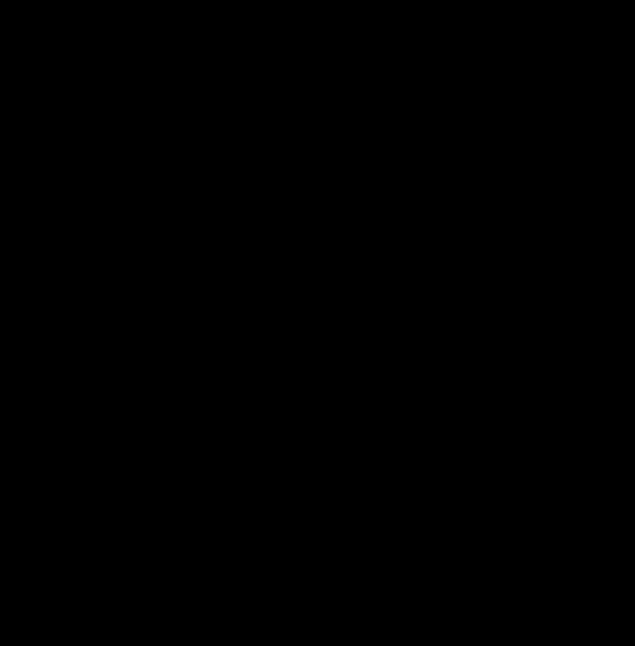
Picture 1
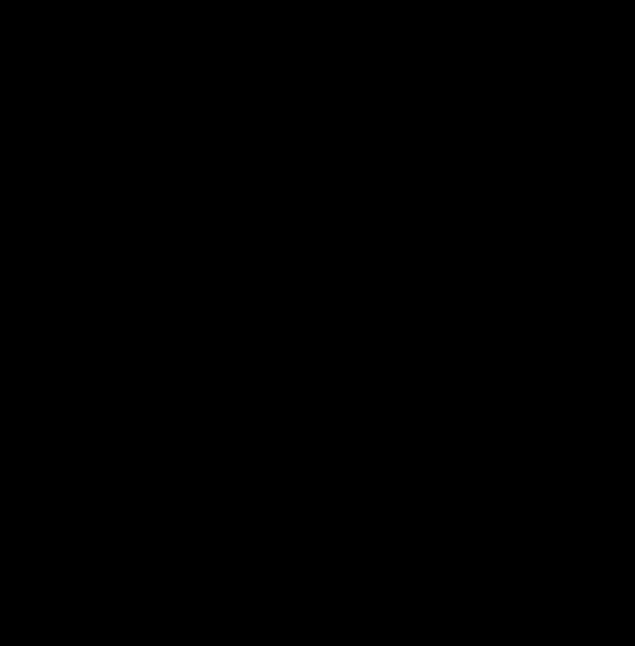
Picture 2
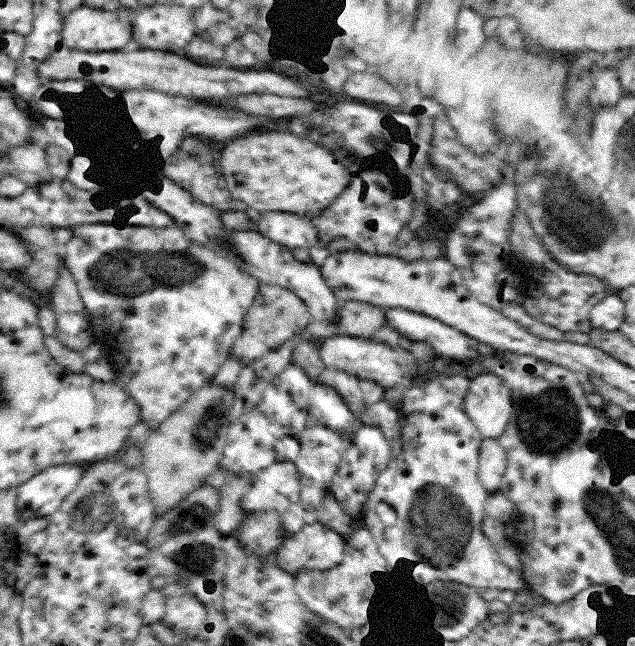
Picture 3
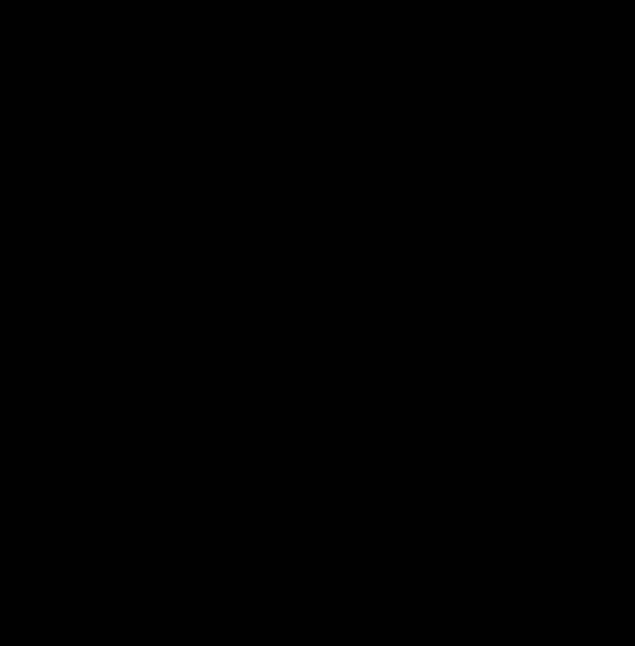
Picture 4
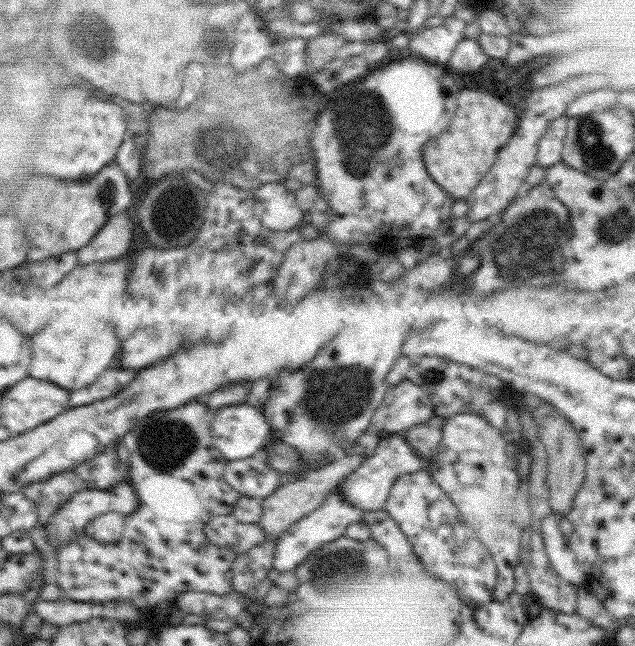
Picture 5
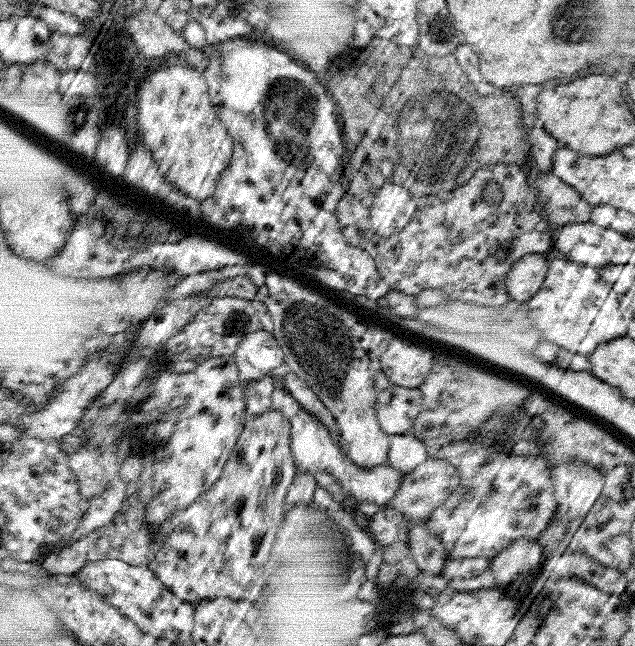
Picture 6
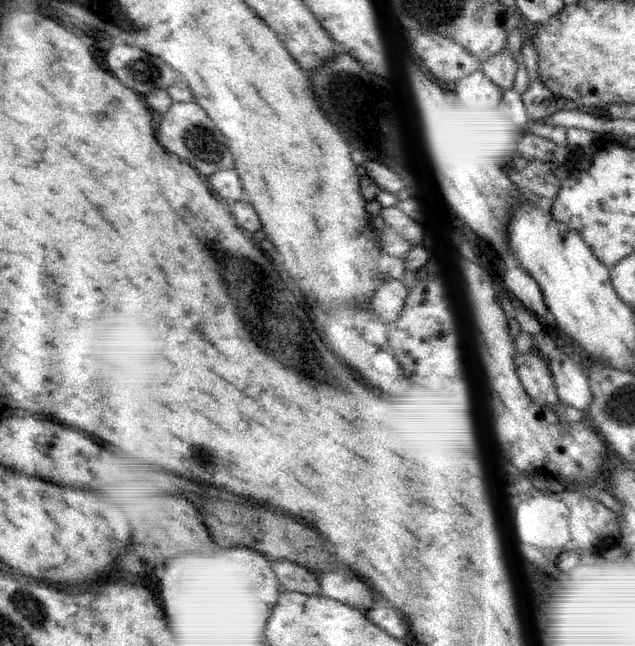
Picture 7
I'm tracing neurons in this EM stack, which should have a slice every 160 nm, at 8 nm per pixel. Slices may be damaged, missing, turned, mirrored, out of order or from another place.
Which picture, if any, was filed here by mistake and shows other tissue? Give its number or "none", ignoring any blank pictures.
7

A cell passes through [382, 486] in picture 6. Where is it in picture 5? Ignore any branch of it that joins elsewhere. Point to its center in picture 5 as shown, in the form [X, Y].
[365, 488]

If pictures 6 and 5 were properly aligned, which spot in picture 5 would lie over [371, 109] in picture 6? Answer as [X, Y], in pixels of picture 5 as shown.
[287, 117]

